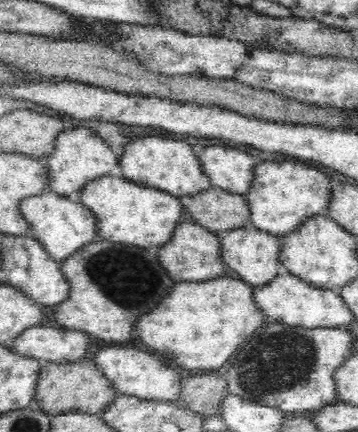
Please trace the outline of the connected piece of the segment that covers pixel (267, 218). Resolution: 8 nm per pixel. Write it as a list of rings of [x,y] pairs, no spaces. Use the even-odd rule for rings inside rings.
[[[276,159],[255,164],[253,174],[244,197],[249,204],[249,219],[257,229],[279,238],[297,229],[307,217],[325,214],[332,183],[318,169],[309,169],[286,159]]]

